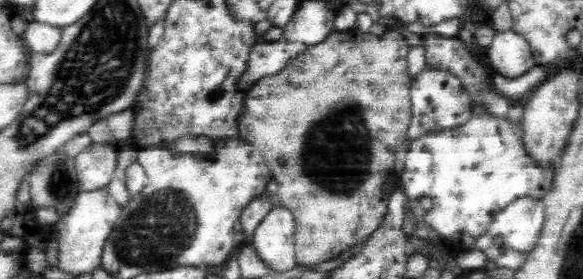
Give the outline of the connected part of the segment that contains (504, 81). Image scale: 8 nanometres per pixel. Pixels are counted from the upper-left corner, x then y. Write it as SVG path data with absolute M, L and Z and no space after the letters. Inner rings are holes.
M535 67L517 78L507 78L505 75L492 72L489 81L495 92L513 101L519 99L519 102L522 102L527 94L545 78L547 73Z

